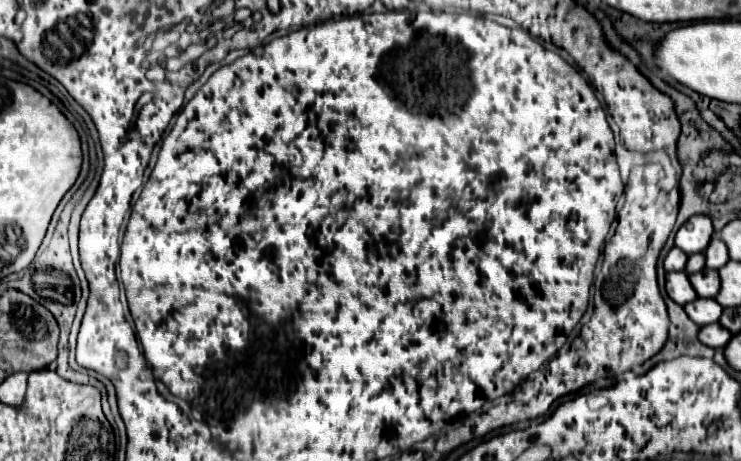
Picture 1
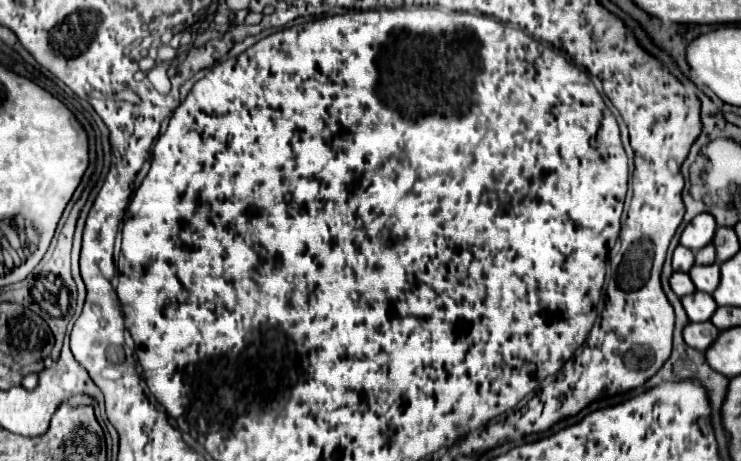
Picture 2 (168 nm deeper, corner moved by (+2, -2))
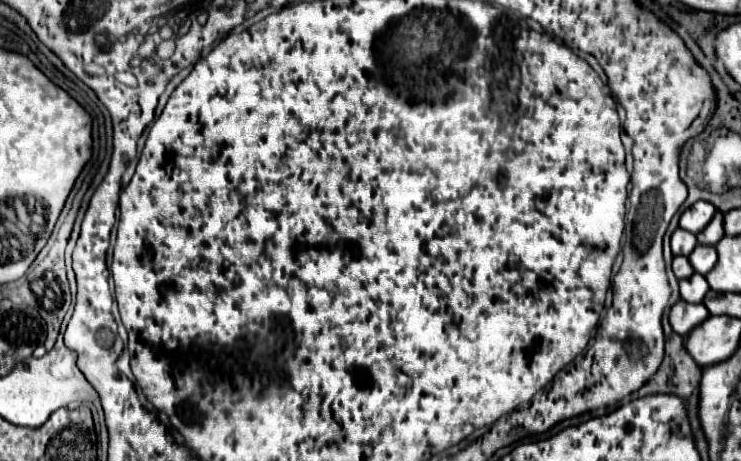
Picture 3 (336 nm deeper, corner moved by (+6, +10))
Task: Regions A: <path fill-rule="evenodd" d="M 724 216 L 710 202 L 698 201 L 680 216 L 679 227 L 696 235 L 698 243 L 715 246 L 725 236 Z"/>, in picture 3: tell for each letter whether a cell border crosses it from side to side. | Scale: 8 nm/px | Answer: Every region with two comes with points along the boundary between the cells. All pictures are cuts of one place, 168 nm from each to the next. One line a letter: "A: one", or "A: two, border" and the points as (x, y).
A: two, border (717, 211), (703, 230), (696, 235)

